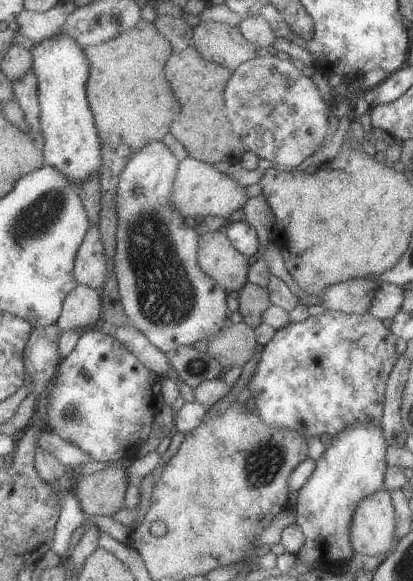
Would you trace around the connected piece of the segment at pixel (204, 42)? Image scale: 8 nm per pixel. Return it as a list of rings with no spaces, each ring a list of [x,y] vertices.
[[[200,21],[194,26],[192,45],[204,61],[214,62],[231,72],[240,63],[256,56],[257,50],[257,47],[242,37],[237,25],[231,26],[218,21]]]

